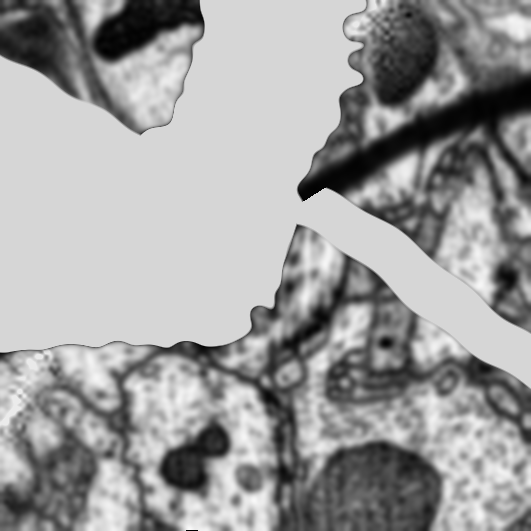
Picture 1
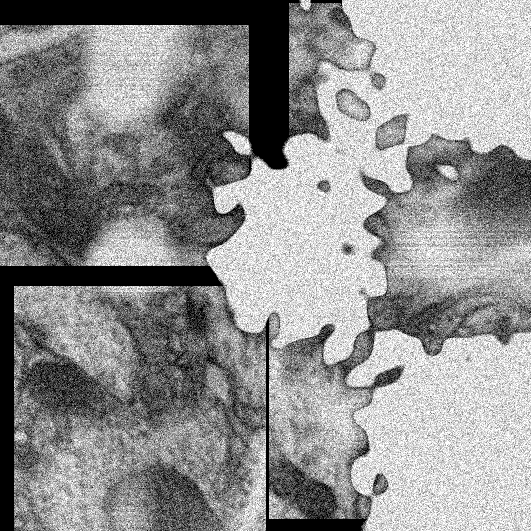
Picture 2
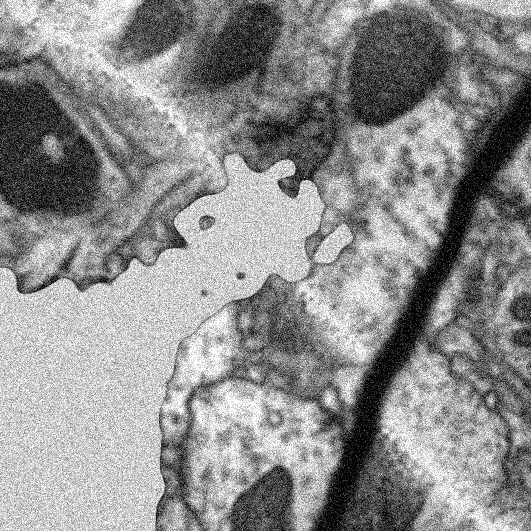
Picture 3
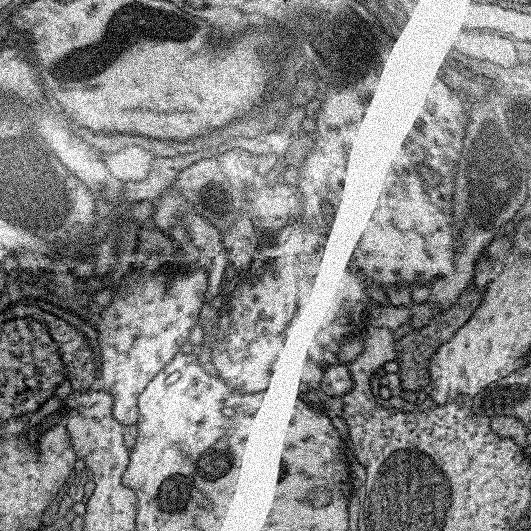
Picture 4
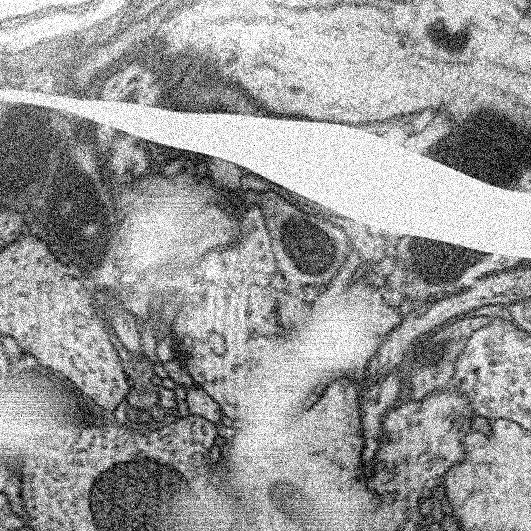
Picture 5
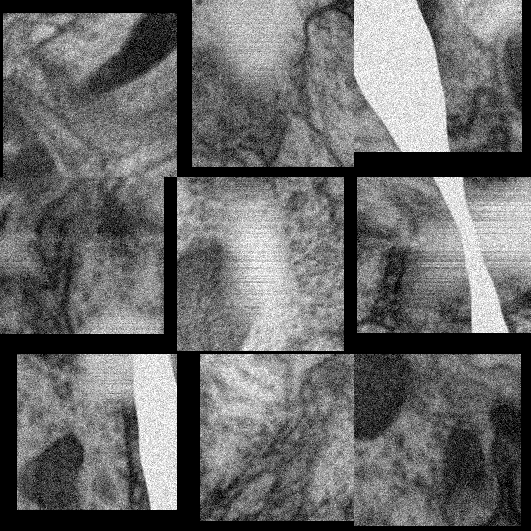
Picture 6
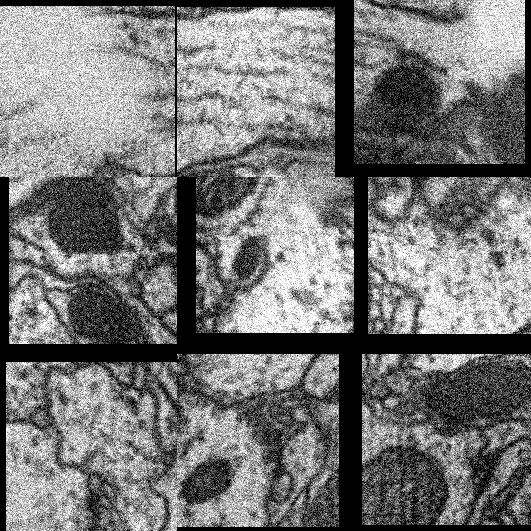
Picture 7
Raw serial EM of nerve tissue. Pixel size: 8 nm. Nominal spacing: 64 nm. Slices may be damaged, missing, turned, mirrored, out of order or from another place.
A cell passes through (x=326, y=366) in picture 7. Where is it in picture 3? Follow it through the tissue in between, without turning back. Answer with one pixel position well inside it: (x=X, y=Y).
(x=352, y=382)

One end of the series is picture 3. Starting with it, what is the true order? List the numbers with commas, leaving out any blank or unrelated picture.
3, 6, 1, 4, 2, 5, 7

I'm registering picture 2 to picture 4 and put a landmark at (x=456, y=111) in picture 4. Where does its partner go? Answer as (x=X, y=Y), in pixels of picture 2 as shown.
(x=63, y=120)

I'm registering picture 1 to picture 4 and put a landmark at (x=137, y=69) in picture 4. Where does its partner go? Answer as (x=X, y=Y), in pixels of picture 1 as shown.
(x=154, y=52)

